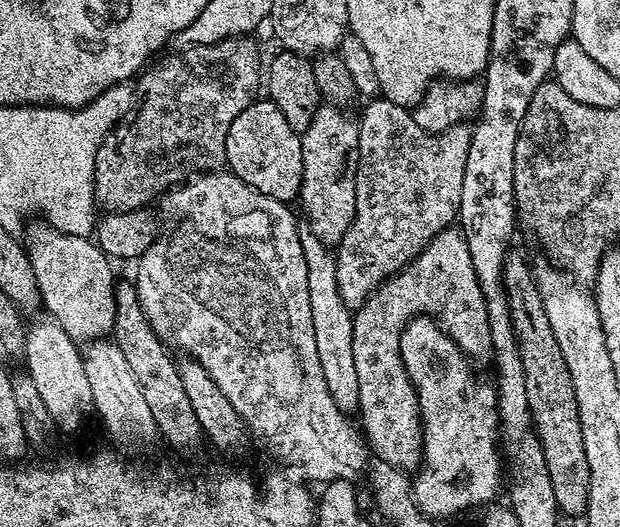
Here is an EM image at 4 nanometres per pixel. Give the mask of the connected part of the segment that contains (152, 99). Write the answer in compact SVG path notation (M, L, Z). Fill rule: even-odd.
M253 36L224 38L215 44L186 46L172 52L162 62L154 61L136 79L136 102L131 117L113 127L95 156L93 196L102 211L126 214L148 207L153 197L154 201L190 176L222 169L226 165L227 132L235 116L254 102L260 86L262 89L263 58L261 62L261 50Z

